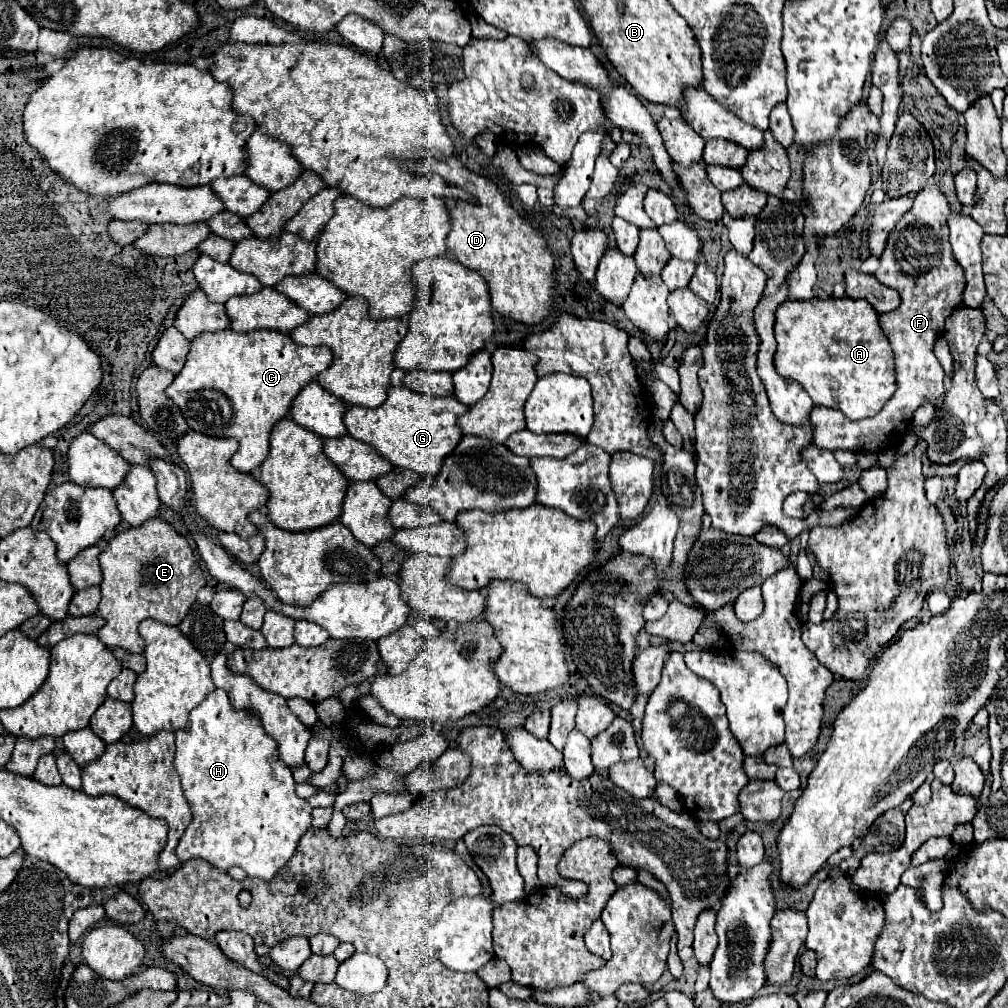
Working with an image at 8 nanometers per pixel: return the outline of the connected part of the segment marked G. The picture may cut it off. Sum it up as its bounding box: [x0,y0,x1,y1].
[344,387,468,477]

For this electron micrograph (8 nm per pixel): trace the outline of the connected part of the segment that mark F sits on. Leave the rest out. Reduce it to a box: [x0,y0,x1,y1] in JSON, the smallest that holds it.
[810,183,964,453]

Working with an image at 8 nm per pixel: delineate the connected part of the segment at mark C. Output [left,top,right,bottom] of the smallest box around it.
[166,329,332,473]

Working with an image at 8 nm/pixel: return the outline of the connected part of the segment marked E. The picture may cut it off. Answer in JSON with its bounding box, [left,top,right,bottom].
[98,519,206,653]

